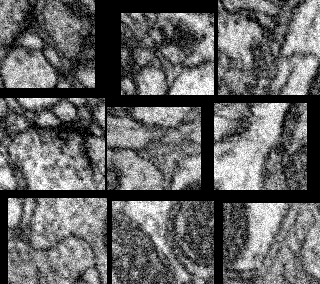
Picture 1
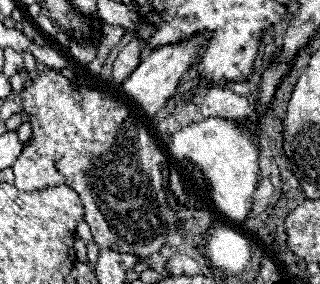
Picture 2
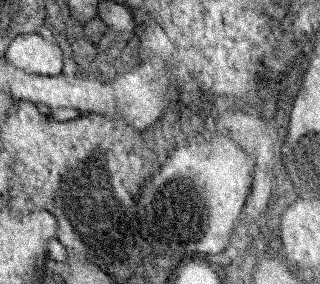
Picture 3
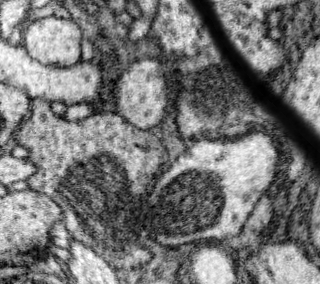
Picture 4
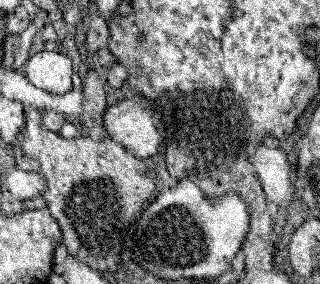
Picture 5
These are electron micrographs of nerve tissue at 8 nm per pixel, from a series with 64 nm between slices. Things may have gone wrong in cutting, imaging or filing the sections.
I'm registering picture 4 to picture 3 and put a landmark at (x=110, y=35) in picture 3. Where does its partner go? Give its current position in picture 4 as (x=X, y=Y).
(x=134, y=15)

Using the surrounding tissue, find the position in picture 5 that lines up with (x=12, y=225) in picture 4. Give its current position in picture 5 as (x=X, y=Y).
(x=18, y=253)

